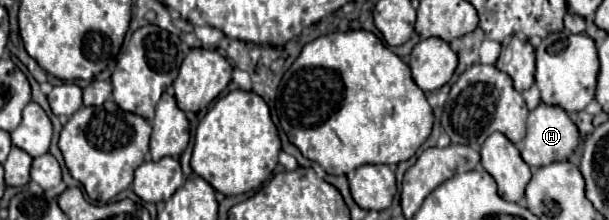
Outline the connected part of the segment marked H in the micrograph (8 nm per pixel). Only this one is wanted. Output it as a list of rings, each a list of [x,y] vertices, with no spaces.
[[[539,103],[527,119],[527,135],[525,139],[519,143],[519,151],[521,157],[527,165],[531,167],[541,167],[541,165],[549,165],[553,161],[565,161],[571,157],[573,149],[579,145],[581,135],[577,125],[571,121],[571,117],[567,115],[565,109],[557,107],[557,105],[547,105],[547,103]]]

